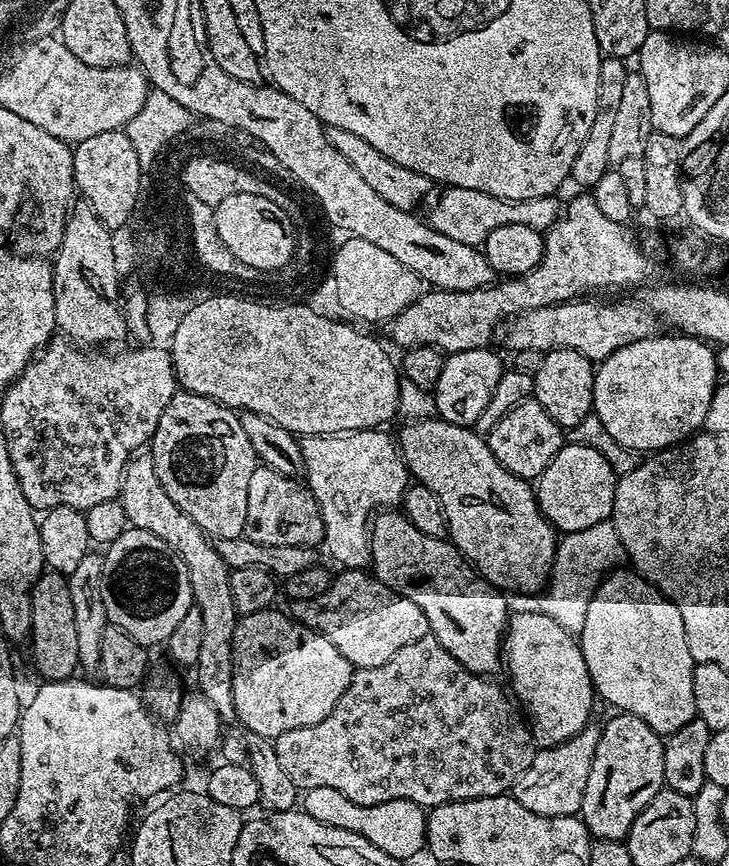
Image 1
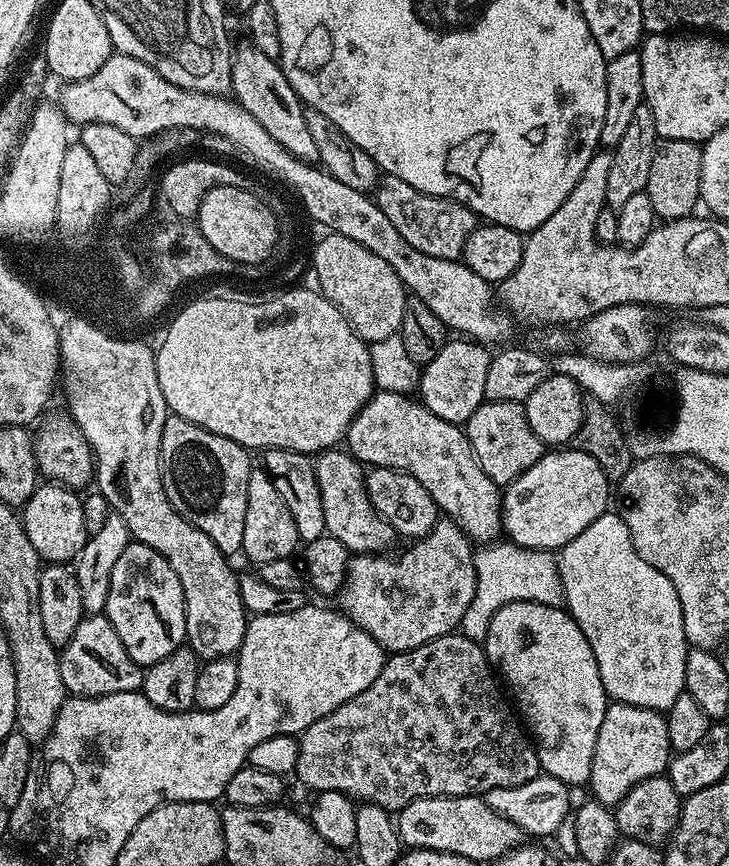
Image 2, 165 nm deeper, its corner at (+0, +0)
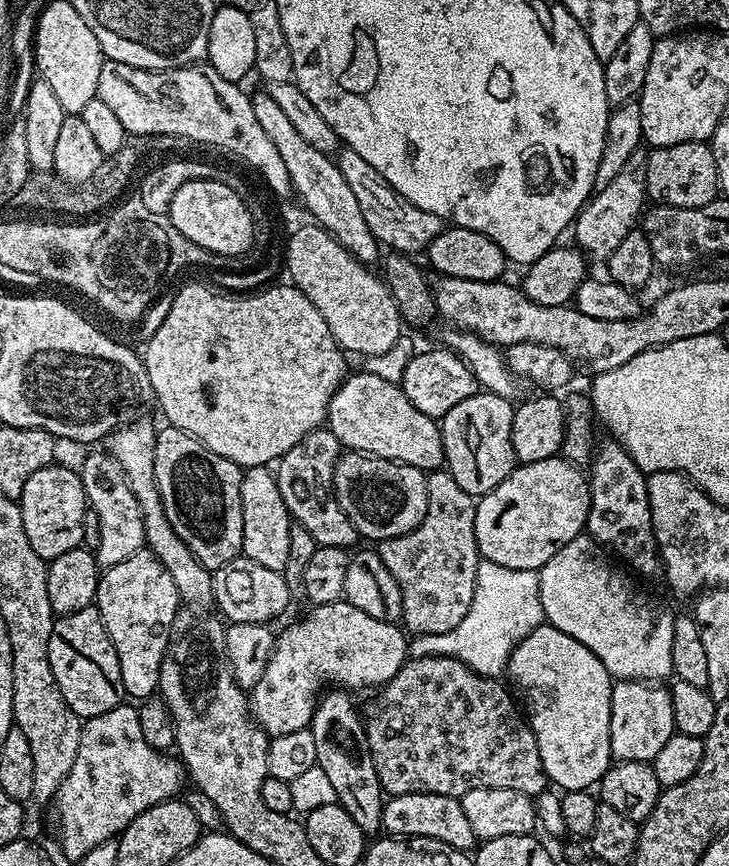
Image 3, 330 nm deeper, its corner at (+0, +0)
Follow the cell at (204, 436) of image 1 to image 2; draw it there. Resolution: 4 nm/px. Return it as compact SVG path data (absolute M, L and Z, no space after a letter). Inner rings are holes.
M169 414L166 426L162 426L162 446L160 447L160 473L162 486L166 490L166 498L170 498L170 506L178 510L182 518L189 520L218 550L225 554L239 553L242 549L242 530L246 527L246 490L250 482L250 474L254 464L249 449L243 448L230 438L222 438L205 428L186 422L186 418Z

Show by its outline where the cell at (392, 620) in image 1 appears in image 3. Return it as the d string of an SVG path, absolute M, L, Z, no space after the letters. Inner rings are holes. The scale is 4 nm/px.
M446 470L427 473L428 513L414 530L381 540L378 551L402 590L403 627L416 636L454 630L474 602L476 568L482 559L474 538L476 500Z

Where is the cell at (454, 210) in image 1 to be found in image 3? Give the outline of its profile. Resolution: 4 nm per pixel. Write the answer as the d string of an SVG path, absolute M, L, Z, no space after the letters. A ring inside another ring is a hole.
M341 147L335 162L340 167L342 178L346 178L346 183L350 185L354 198L358 198L358 206L362 209L362 218L366 218L366 226L370 226L370 234L374 234L383 247L385 244L385 249L405 254L423 253L430 242L434 242L434 238L444 231L445 221L440 220L438 214L430 214L430 210L418 210L418 206L406 202L406 198L399 196L382 178L382 174L378 174L378 170L374 170L366 158L354 154L354 150Z

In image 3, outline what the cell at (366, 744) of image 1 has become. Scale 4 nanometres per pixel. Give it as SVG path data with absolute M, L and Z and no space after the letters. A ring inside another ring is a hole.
M417 656L405 660L398 674L383 685L384 705L380 713L366 720L368 749L385 793L393 797L429 792L459 798L466 790L501 788L535 798L545 791L550 781L544 773L532 725L522 715L518 704L516 709L513 693L500 682L491 676L480 676L452 656Z

